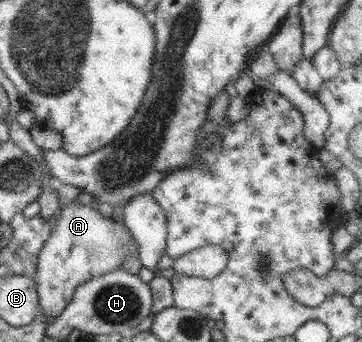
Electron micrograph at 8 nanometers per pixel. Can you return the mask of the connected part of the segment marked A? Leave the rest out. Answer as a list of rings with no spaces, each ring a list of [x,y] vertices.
[[[77,197],[71,203],[64,205],[63,209],[59,208],[55,227],[38,255],[34,280],[37,284],[36,288],[42,313],[47,316],[47,326],[51,325],[55,318],[60,316],[79,284],[94,280],[98,276],[104,276],[104,274],[114,272],[114,270],[122,270],[121,266],[126,257],[137,258],[138,256],[138,243],[134,240],[124,222],[115,220],[113,215],[110,219],[106,219],[106,217],[100,215],[100,211],[98,211],[95,204],[79,205],[76,200]]]

